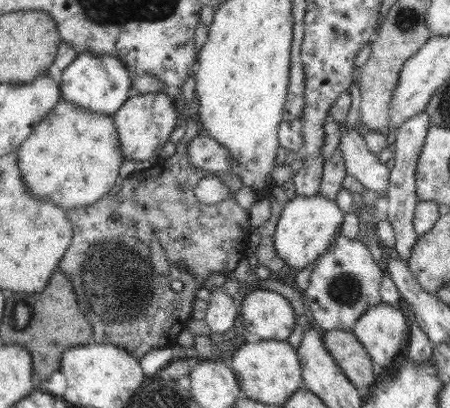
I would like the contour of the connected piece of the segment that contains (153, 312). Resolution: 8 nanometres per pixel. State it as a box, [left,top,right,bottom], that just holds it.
[58,121,254,361]

